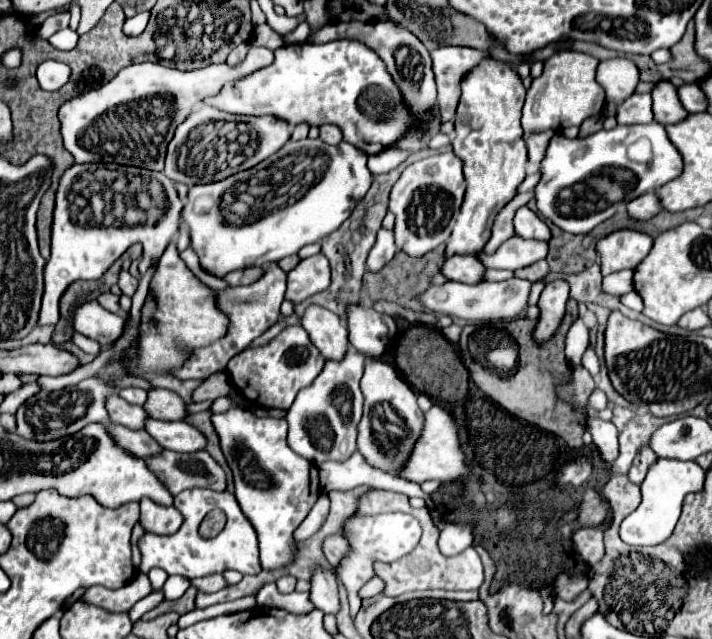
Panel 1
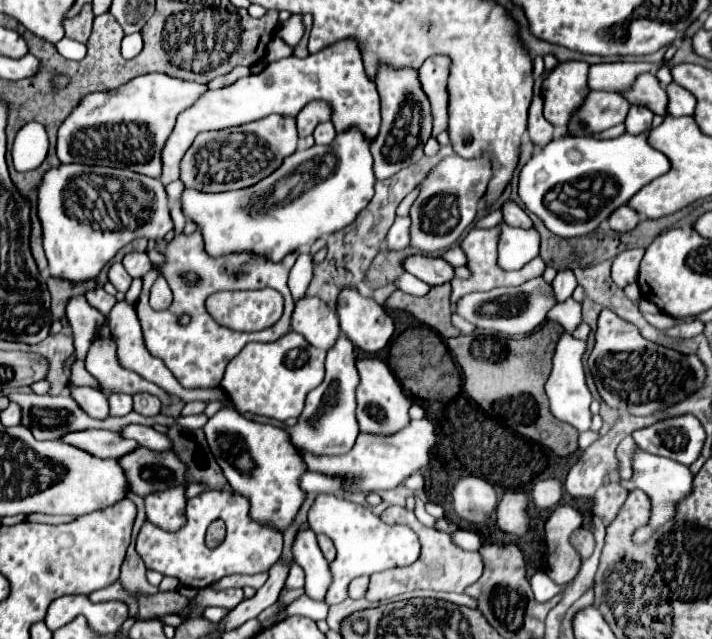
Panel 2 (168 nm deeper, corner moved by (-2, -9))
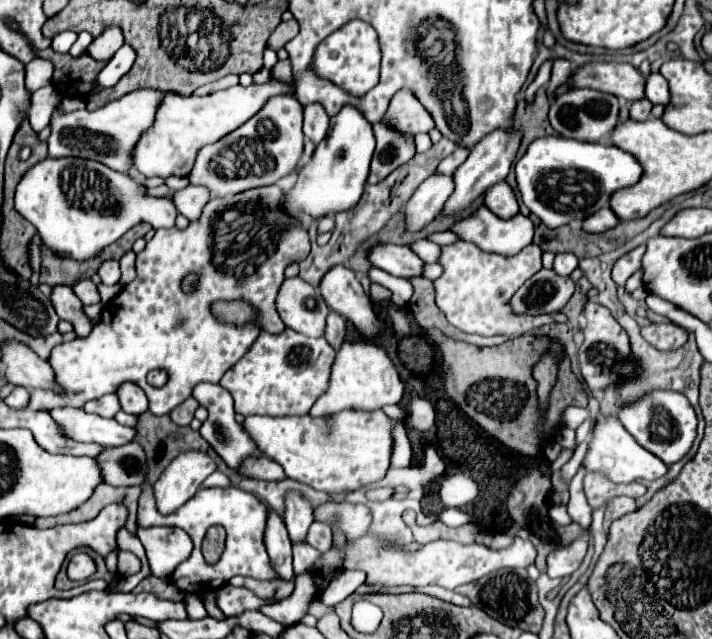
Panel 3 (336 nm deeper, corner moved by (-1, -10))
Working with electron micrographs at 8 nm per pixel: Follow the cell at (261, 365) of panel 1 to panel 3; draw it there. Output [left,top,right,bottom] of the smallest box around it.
[221,328,335,416]

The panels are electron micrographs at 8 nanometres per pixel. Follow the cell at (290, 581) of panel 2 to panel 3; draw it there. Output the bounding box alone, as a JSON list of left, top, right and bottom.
[293,542,319,574]

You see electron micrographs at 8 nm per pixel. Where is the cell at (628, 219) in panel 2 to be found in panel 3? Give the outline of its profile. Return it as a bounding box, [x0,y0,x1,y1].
[581,208,619,232]

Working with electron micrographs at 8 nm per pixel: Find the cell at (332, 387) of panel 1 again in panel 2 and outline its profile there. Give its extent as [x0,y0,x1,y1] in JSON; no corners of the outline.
[288,335,360,455]

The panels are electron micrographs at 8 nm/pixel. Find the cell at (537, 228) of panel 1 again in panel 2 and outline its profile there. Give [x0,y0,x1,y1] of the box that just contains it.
[504,203,532,229]

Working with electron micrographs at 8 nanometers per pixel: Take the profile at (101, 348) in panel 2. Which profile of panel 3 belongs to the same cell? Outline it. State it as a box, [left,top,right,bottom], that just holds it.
[27,184,311,416]

